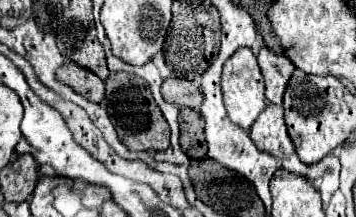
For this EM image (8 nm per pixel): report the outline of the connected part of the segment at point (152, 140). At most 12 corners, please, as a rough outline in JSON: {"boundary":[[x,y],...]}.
{"boundary":[[107,77],[107,109],[131,151],[169,147],[145,81]]}

